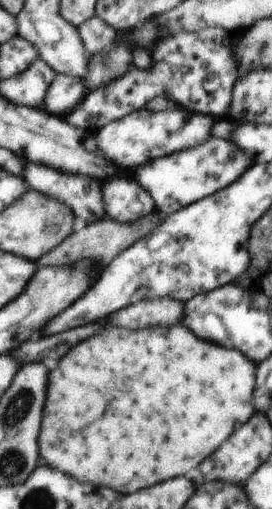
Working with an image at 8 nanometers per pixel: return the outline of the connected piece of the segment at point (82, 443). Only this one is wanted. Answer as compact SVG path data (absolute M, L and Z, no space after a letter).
M105 327L101 333L91 335L89 339L75 345L65 357L59 359L55 373L49 373L49 391L45 393L45 419L41 419L41 459L69 475L75 477L79 483L91 483L97 487L109 487L117 493L133 493L139 489L145 489L149 485L155 485L159 481L185 475L189 469L197 467L205 457L209 457L233 431L237 425L243 425L253 413L253 407L249 405L251 393L253 393L253 363L247 361L247 357L234 348L223 349L219 345L195 339L193 333L185 327L149 327L141 331L127 331L117 327Z

